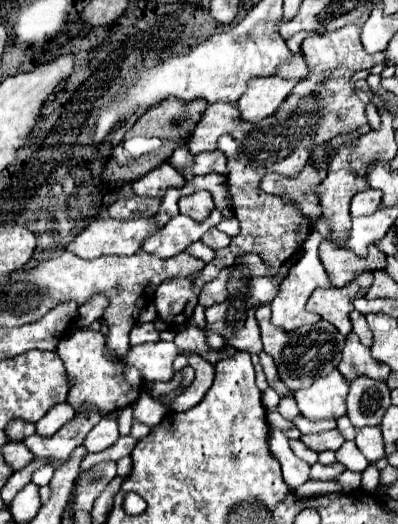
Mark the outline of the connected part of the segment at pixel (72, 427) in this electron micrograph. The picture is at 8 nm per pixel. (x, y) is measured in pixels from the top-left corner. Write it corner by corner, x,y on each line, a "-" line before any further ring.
92,412
92,416
74,416
68,420
54,436
42,438
38,434
24,438
24,444
34,452
34,456
54,456
54,466
64,462
72,450
84,442
84,436
100,422
100,414

